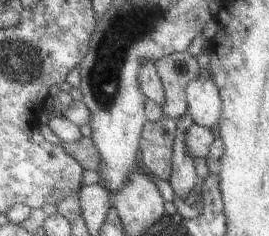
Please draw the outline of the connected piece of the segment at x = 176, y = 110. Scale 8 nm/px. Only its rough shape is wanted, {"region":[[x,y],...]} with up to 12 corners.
{"region":[[175,52],[155,62],[164,117],[187,112],[185,88],[200,74],[197,57]]}

